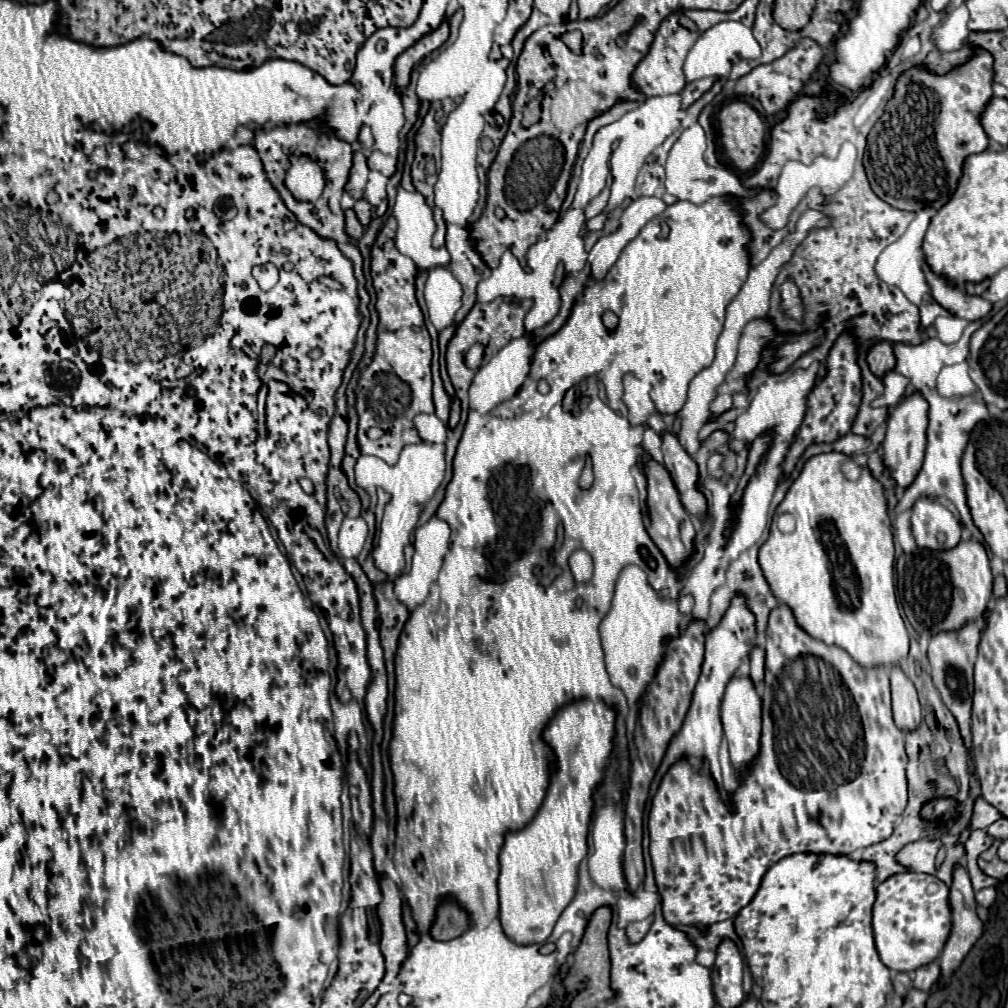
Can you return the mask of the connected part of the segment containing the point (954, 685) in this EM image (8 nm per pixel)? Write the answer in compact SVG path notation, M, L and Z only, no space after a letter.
M969 622L955 632L939 632L929 642L929 662L931 662L933 684L937 686L945 706L955 716L967 750L971 750L969 720L971 720L971 702L973 702L973 664L977 658L977 646L979 646L979 628L975 622Z

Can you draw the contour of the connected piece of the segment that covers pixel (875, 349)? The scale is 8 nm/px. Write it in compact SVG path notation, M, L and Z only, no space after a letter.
M885 340L881 342L875 342L869 350L867 350L867 364L871 368L871 372L881 378L885 372L893 370L895 366L895 356L893 356L893 346Z

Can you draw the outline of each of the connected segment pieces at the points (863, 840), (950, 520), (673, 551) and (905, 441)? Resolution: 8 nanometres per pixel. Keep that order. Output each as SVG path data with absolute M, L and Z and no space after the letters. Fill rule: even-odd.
M779 604L771 616L767 626L767 642L765 642L765 690L763 690L763 734L761 734L761 752L755 758L751 770L747 772L747 778L743 778L741 786L737 788L733 796L733 812L731 804L727 802L727 796L721 794L715 788L715 782L707 774L695 774L687 760L679 760L671 770L663 776L661 786L652 799L649 812L649 834L651 834L652 866L655 868L655 880L657 888L661 892L661 906L663 906L663 918L671 924L709 924L733 918L741 908L745 908L755 892L759 890L763 874L779 862L781 858L795 854L795 852L825 852L825 854L851 854L857 848L867 848L873 844L879 844L881 840L887 840L893 834L897 818L907 808L907 754L903 748L903 732L895 726L891 716L891 694L889 694L889 670L883 666L875 668L863 668L859 666L843 648L839 646L827 646L821 640L811 638L793 616L793 610L787 604ZM799 702L805 706L805 710L799 710Z
M923 496L915 502L911 526L915 528L913 536L919 548L937 550L937 532L945 532L947 536L943 548L955 548L961 540L961 524L957 516L939 500L929 496Z
M655 460L647 462L647 506L649 506L647 532L649 532L651 540L657 544L657 548L661 550L661 554L665 556L667 564L673 570L681 568L681 564L685 564L695 552L695 548L693 548L695 528L693 528L693 522L679 500L677 488L675 488L669 472L661 464L657 464Z
M921 394L905 396L887 420L887 434L885 434L885 440L881 444L883 466L889 472L889 476L895 480L897 488L901 488L901 490L909 488L921 470L925 442L927 442L925 430L927 430L927 402L925 402L925 398Z

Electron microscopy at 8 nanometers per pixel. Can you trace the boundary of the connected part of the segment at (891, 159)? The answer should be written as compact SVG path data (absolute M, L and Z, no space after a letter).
M977 50L963 66L945 76L911 68L897 80L885 114L867 136L865 170L873 192L897 210L943 208L957 190L967 156L989 148L981 114L993 98L993 56Z

